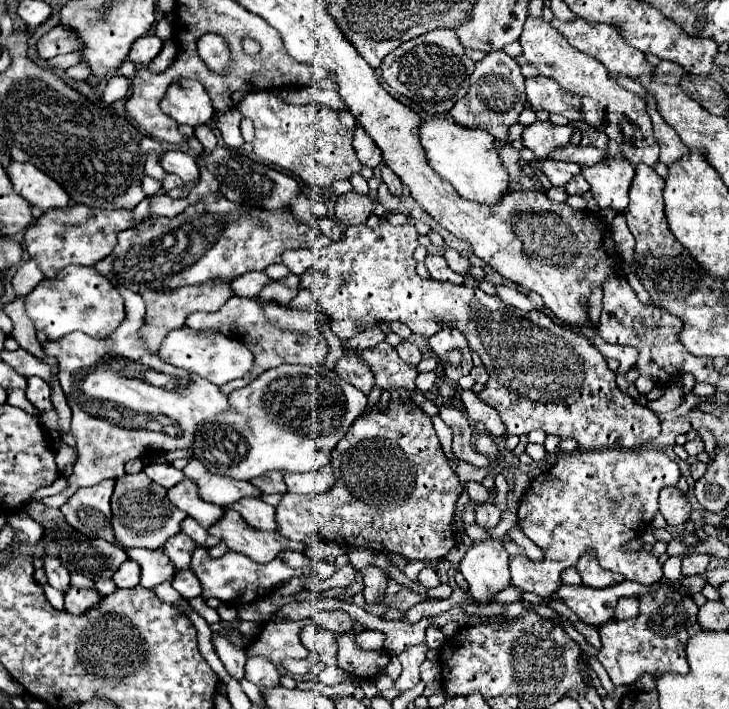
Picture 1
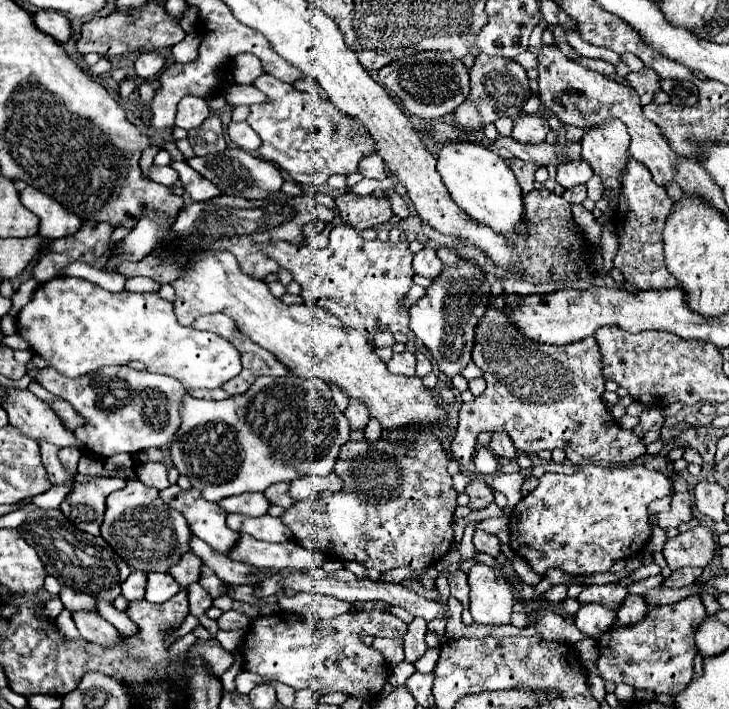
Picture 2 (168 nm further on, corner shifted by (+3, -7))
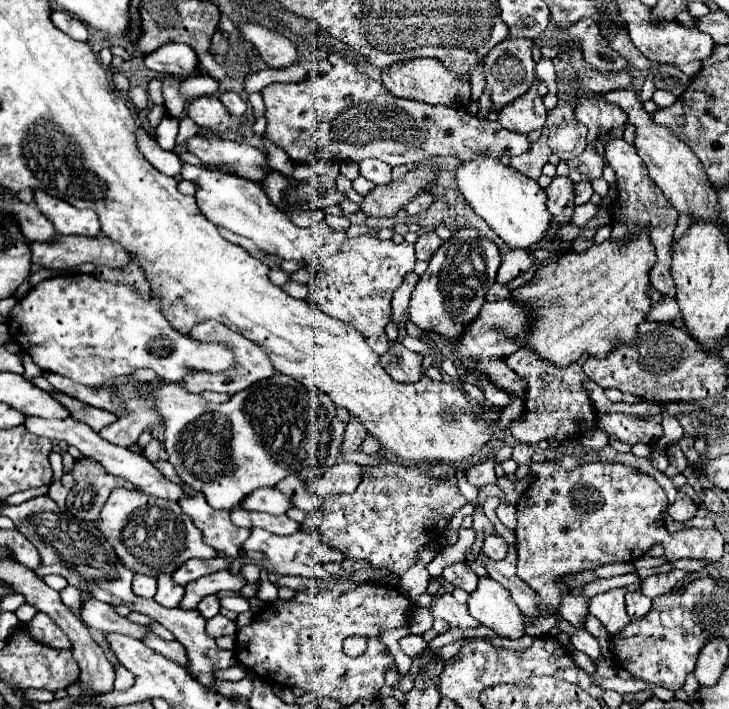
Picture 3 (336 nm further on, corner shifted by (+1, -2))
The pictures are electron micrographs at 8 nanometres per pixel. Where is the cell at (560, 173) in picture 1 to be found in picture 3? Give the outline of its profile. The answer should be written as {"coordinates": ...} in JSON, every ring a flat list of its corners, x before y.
{"coordinates":[[587,147,581,155,573,157,567,161,569,167,569,177,573,181,593,181,597,177,601,177,603,173,603,161,597,155,595,147]]}

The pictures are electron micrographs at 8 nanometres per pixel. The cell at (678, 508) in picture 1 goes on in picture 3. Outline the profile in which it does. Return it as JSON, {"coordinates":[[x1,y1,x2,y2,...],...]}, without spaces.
{"coordinates":[[677,493,677,499,673,505,669,505,667,509,667,515,675,521,687,521,691,517,695,517,697,513,697,505,693,503,693,499,687,495,687,493]]}

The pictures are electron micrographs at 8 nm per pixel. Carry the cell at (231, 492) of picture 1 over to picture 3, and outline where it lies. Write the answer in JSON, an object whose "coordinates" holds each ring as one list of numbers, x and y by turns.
{"coordinates":[[265,487,265,489,255,489,251,495,247,495,247,499,243,499,239,507,247,511,265,511,269,515,283,515,293,505,287,499,287,495,283,495,275,487,269,489]]}

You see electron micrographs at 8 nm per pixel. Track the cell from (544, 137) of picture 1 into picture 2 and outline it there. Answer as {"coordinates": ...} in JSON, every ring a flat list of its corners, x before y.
{"coordinates":[[525,114,525,116,517,116,515,124,513,124,513,138,525,144,539,144,545,140,547,132,549,132,549,124,543,116,537,114]]}

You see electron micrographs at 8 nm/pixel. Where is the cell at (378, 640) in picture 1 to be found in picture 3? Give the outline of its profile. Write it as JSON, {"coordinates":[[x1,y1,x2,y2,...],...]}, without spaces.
{"coordinates":[[407,635,407,637,399,639,399,645,405,651,405,655,409,655,409,657,415,657,427,649,427,643,423,641,421,635]]}

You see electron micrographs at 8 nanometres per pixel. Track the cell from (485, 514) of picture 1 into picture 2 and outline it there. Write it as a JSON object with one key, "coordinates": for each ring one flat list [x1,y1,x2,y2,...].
{"coordinates":[[481,530,475,532,473,544,475,544,475,550,477,550,477,552,485,552,485,554,489,554,489,556,493,556,493,558,501,552,501,544,499,544,497,536,487,534,487,532,481,532]]}

